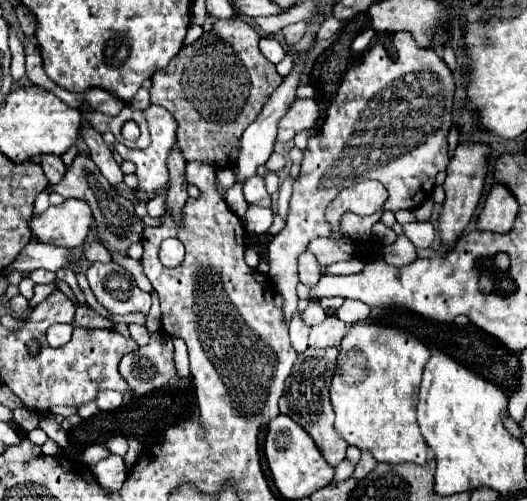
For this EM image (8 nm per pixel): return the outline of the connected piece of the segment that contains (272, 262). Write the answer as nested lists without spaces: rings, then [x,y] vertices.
[[[394,33],[390,41],[376,43],[346,71],[332,99],[322,129],[304,149],[300,175],[294,181],[286,227],[268,245],[268,277],[284,297],[282,313],[290,323],[298,313],[298,255],[314,237],[328,237],[324,209],[344,189],[360,179],[376,179],[388,189],[382,211],[416,209],[432,197],[434,181],[448,165],[448,131],[452,127],[454,79],[446,63],[432,51],[414,43],[408,33]]]

